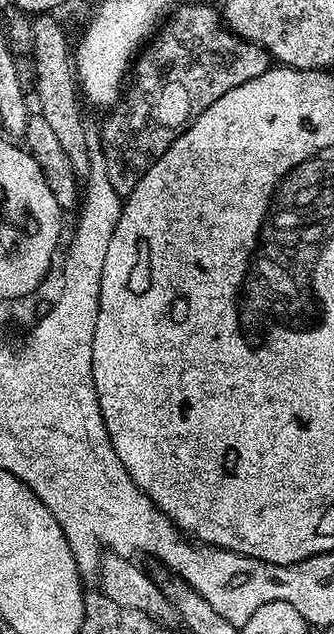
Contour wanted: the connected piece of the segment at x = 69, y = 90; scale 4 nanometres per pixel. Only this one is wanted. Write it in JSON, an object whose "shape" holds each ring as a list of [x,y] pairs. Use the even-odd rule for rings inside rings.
{"shape":[[[38,16],[32,22],[34,28],[34,39],[31,42],[31,49],[34,50],[34,86],[32,88],[38,92],[38,106],[36,102],[37,113],[44,116],[44,121],[56,132],[56,137],[61,147],[64,148],[65,155],[72,164],[74,173],[79,176],[85,176],[90,171],[88,141],[85,139],[85,132],[88,122],[82,119],[83,99],[80,97],[80,87],[78,77],[74,68],[74,59],[72,57],[72,42],[66,39],[66,34],[62,31],[60,23],[54,19],[54,16]]]}

